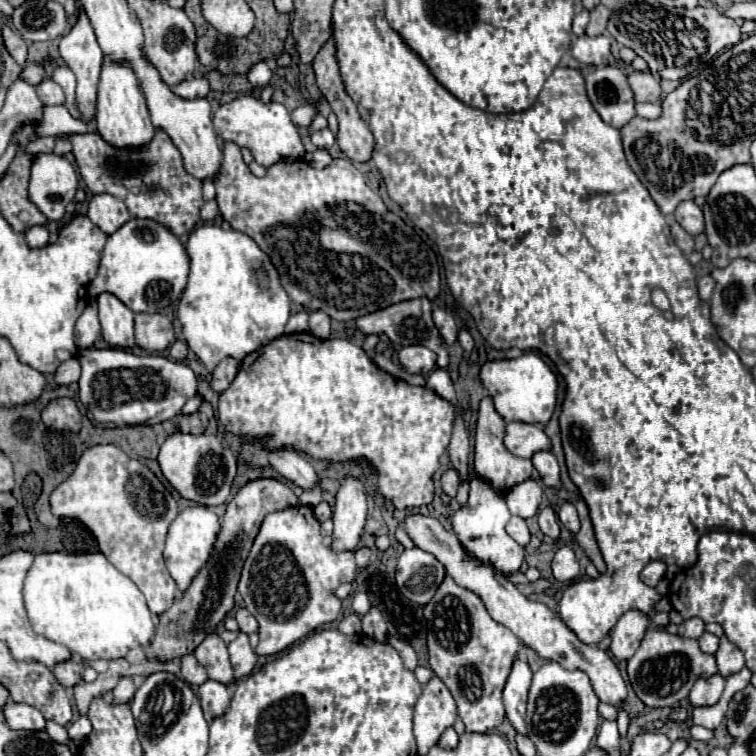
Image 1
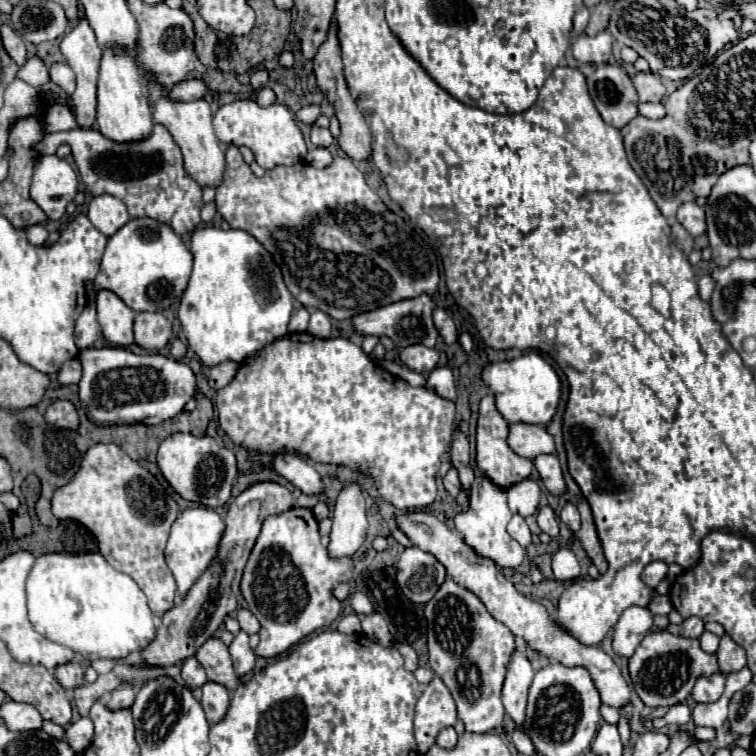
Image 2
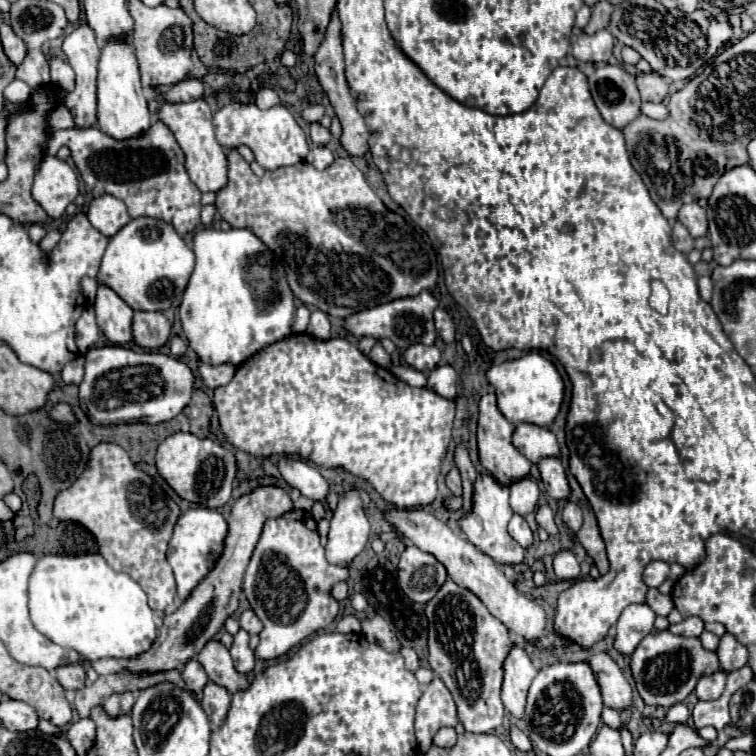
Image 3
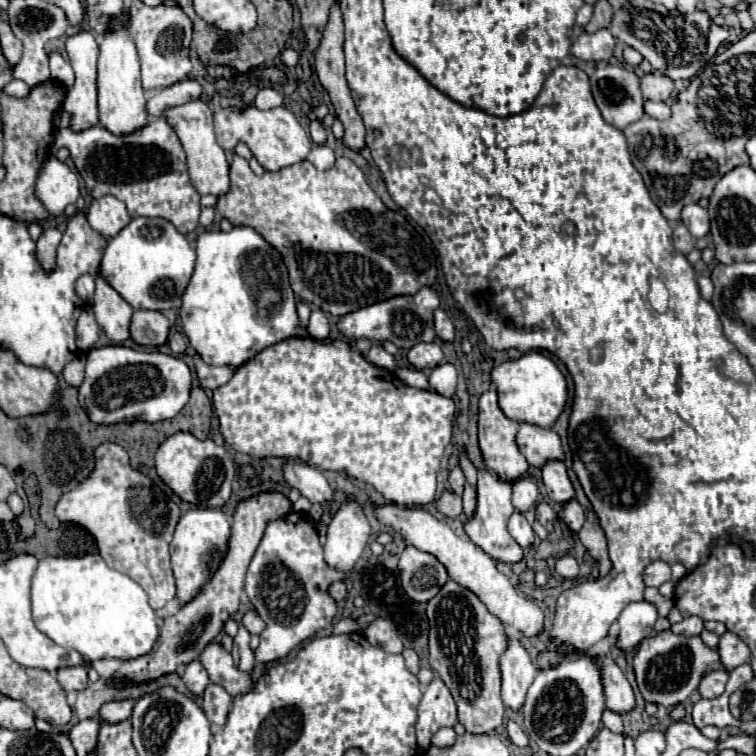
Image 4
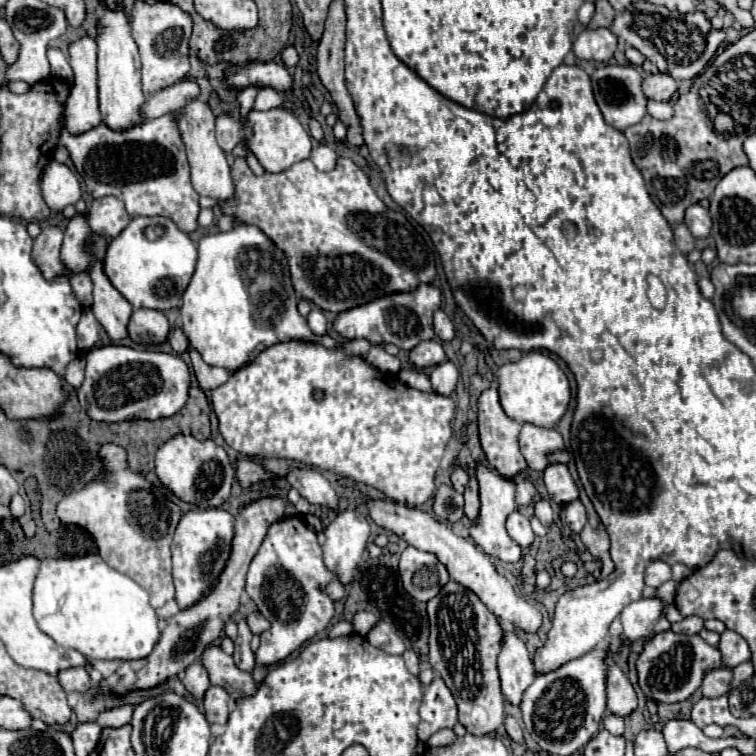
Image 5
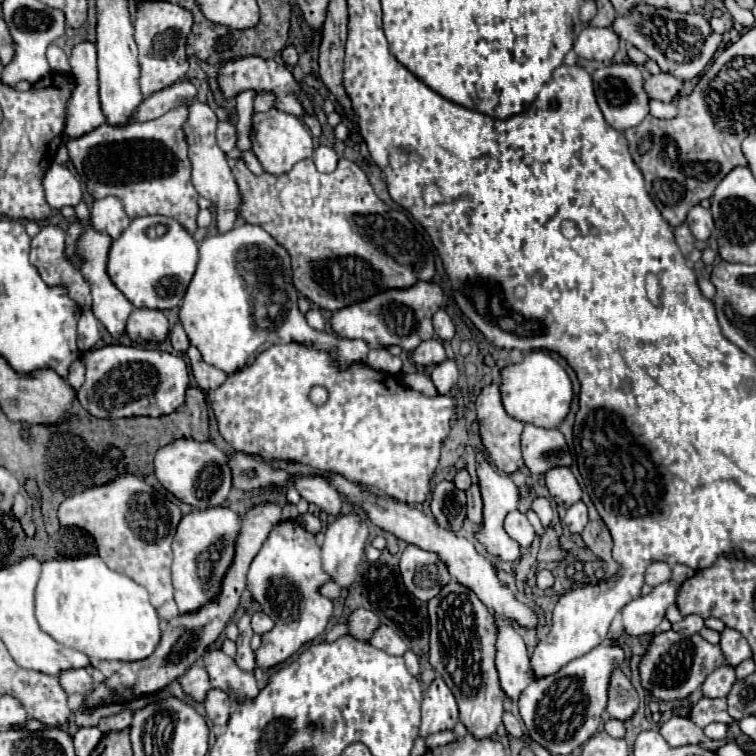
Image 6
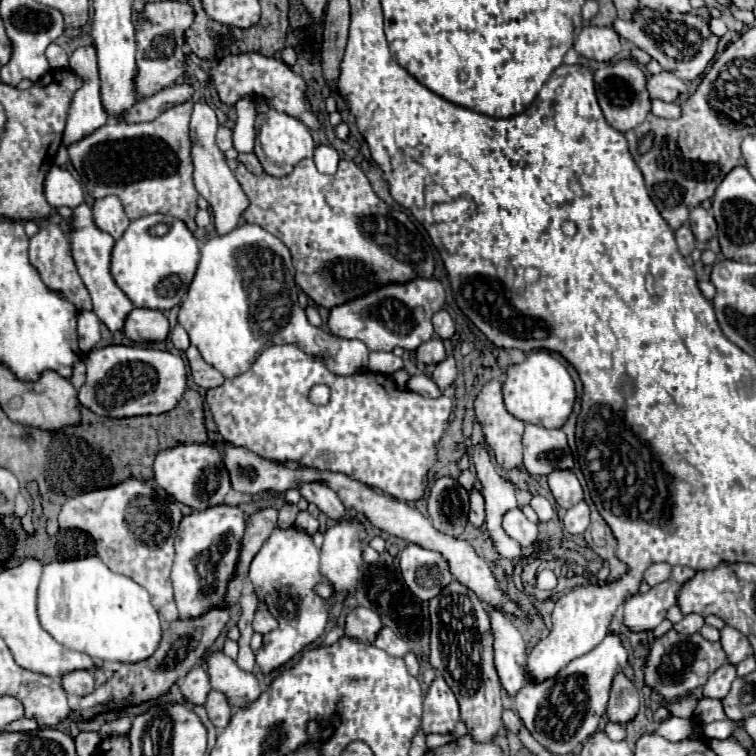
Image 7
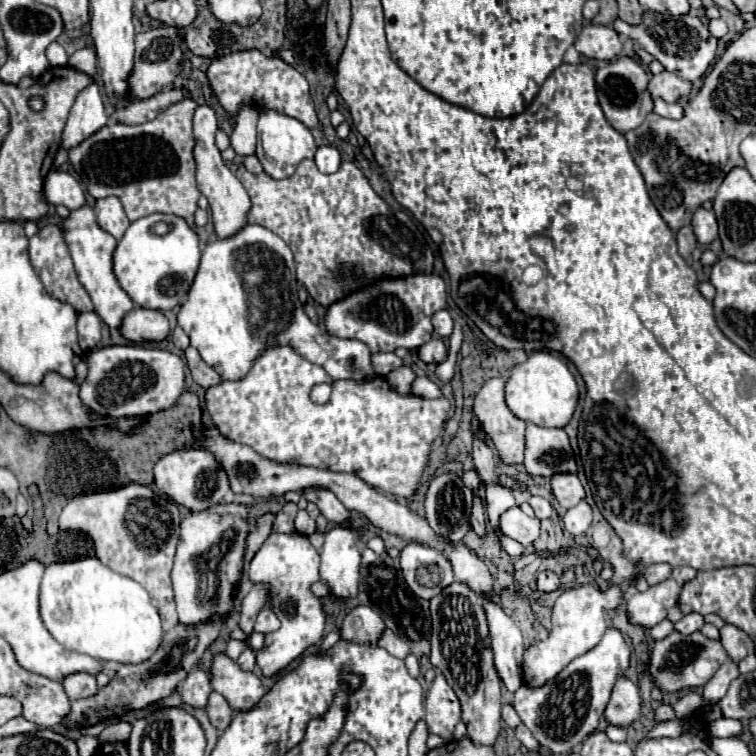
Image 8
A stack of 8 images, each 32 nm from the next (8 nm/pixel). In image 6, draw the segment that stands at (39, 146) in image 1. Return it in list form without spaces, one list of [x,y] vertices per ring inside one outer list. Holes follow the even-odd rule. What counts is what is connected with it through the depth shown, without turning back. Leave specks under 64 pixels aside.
[[[182,106],[148,122],[132,122],[128,126],[102,124],[80,138],[70,138],[64,134],[62,144],[66,144],[70,152],[70,160],[74,156],[74,168],[84,178],[84,184],[94,198],[104,198],[104,196],[120,198],[130,218],[134,218],[134,214],[136,216],[162,214],[162,216],[176,218],[176,222],[180,222],[180,226],[184,226],[192,234],[196,230],[198,192],[194,190],[190,182],[190,160],[186,154],[188,146],[184,140],[184,132],[182,132],[186,114],[188,114],[186,106]]]

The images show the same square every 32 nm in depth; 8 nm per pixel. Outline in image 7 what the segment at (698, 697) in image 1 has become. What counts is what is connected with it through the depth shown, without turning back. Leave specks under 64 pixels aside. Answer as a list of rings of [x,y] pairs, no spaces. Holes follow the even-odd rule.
[[[726,662],[702,686],[704,696],[706,698],[724,698],[728,694],[728,690],[730,690],[734,678],[736,678],[736,666],[732,666],[730,662]]]

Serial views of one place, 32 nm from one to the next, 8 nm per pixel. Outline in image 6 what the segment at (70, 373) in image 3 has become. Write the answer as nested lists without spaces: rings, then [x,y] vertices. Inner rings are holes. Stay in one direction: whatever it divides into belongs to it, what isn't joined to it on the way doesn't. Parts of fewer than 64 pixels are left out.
[[[80,358],[76,362],[72,362],[72,366],[68,370],[68,376],[66,376],[66,382],[74,388],[82,386],[82,382],[84,382],[84,362]]]

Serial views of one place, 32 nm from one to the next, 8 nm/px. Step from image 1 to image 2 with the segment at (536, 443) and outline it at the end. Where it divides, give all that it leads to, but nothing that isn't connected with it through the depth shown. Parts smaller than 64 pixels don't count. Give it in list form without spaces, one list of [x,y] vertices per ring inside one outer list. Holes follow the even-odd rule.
[[[510,424],[508,446],[524,458],[534,460],[538,454],[554,454],[554,440],[544,426],[538,424]]]

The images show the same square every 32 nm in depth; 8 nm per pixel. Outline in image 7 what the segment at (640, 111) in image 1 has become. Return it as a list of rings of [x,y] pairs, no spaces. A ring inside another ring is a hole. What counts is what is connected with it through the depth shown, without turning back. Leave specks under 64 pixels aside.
[[[652,100],[652,114],[660,116],[660,118],[678,118],[680,108],[678,108],[678,104],[666,104],[662,100]]]

